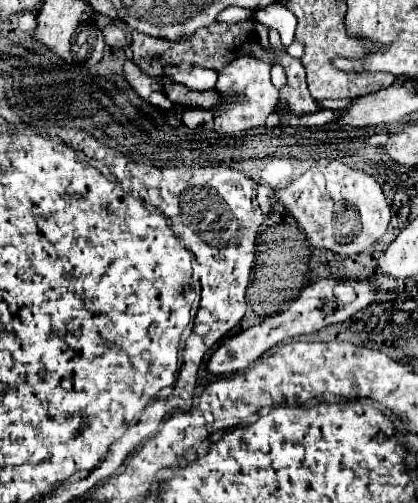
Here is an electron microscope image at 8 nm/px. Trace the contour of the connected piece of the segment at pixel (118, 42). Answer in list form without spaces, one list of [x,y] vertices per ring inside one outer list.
[[[108,25],[108,27],[104,29],[104,39],[106,39],[106,43],[108,43],[110,47],[120,47],[120,49],[124,49],[124,47],[128,45],[128,37],[126,37],[124,29],[118,27],[118,25]]]

